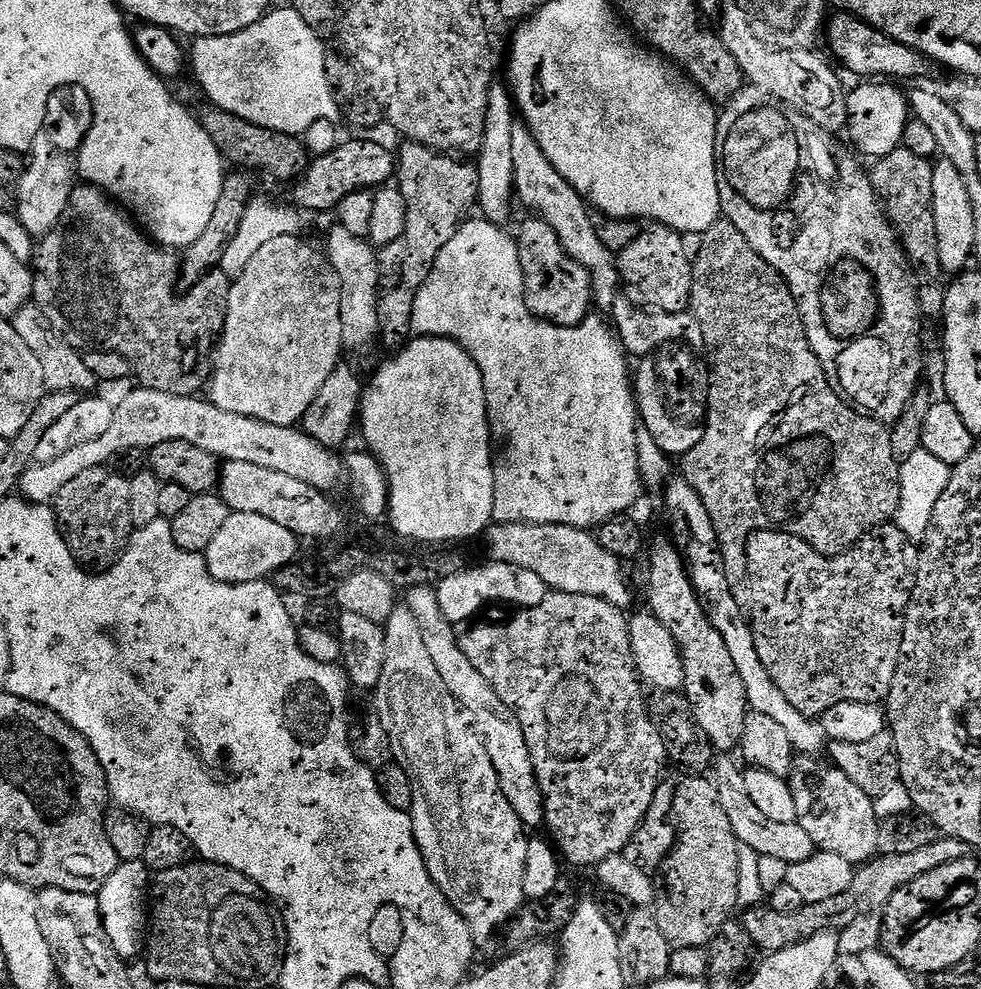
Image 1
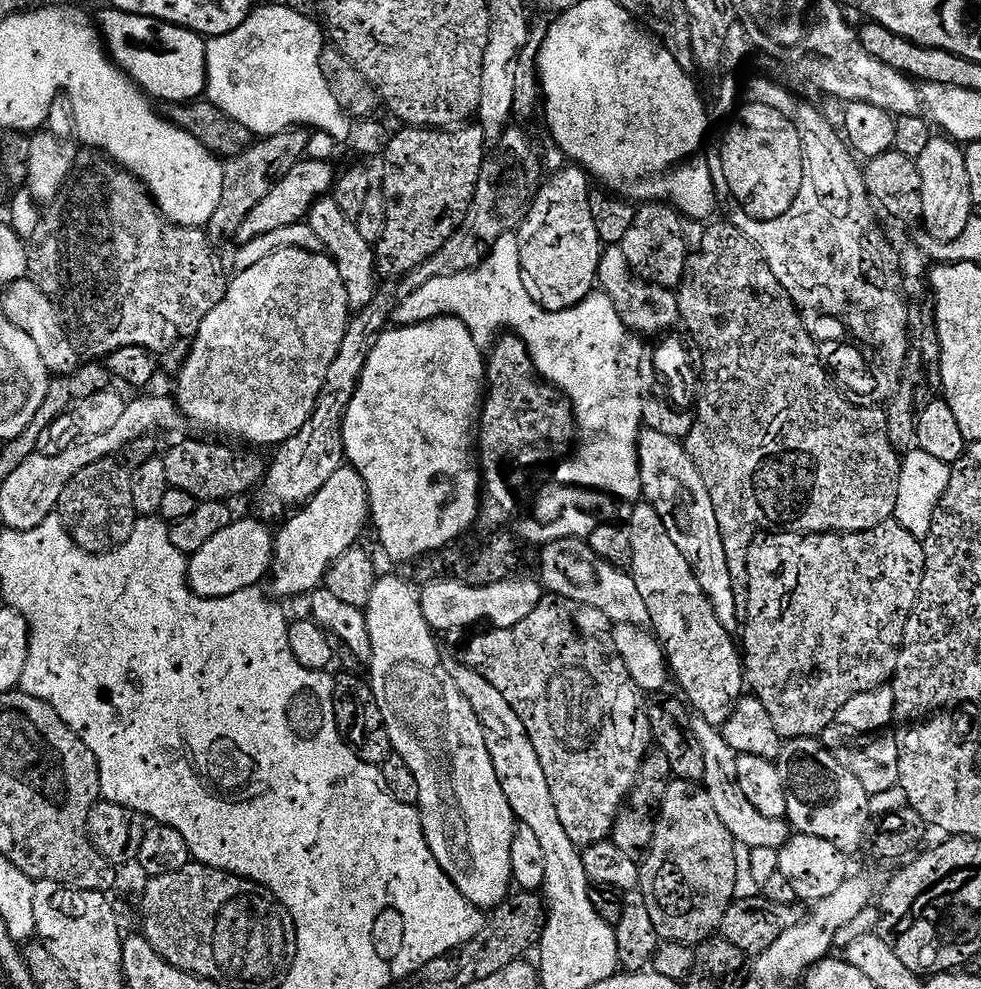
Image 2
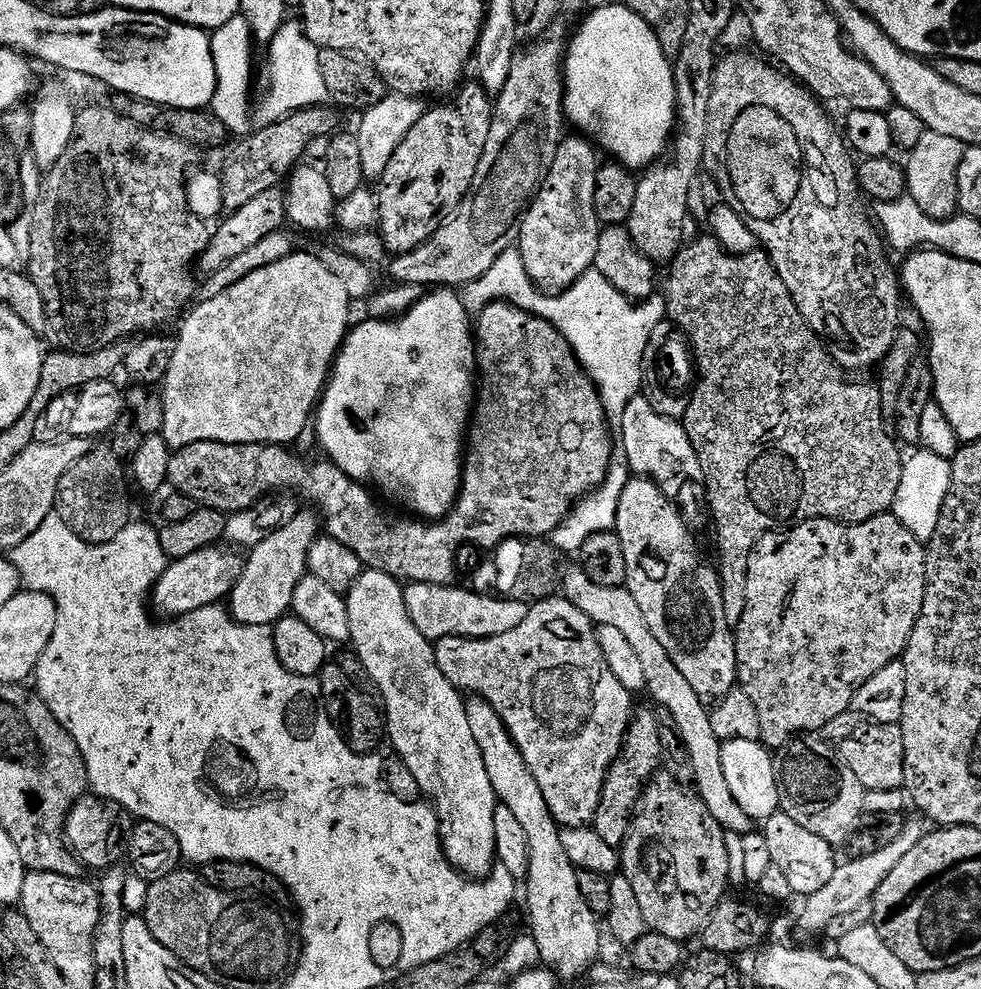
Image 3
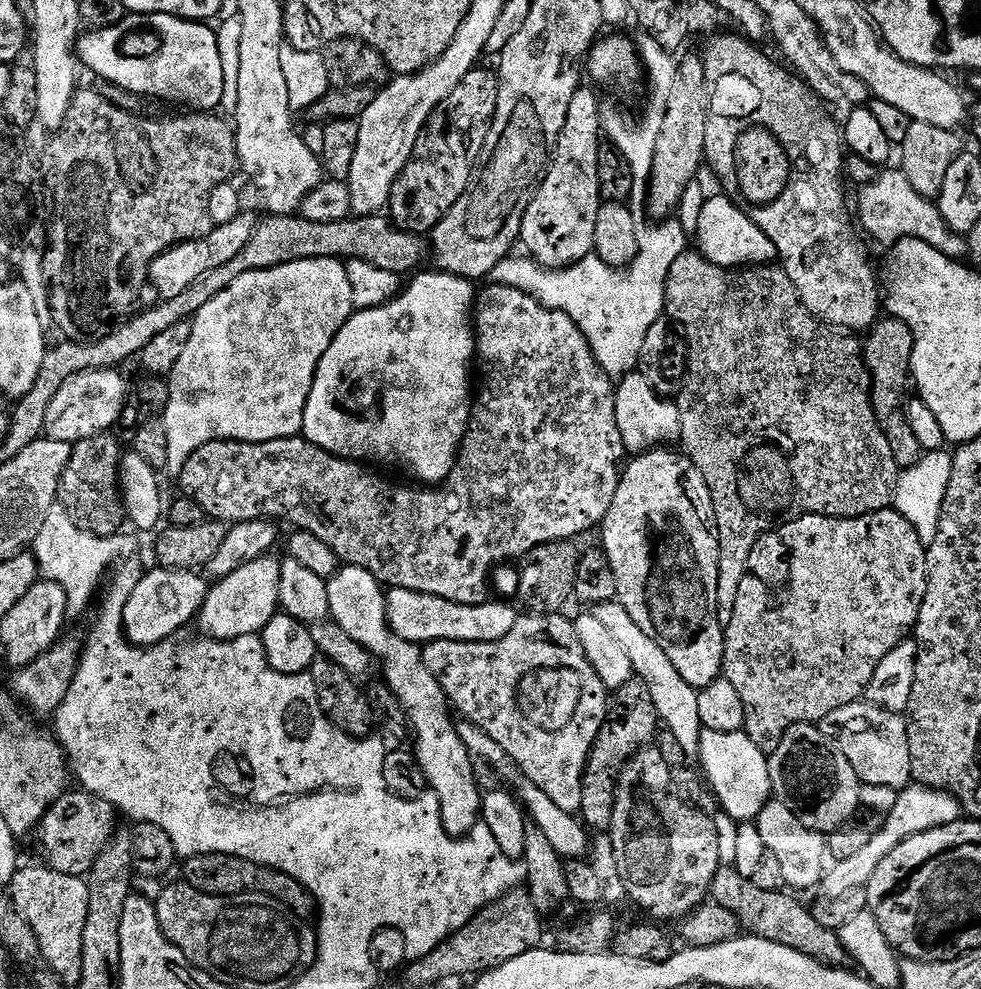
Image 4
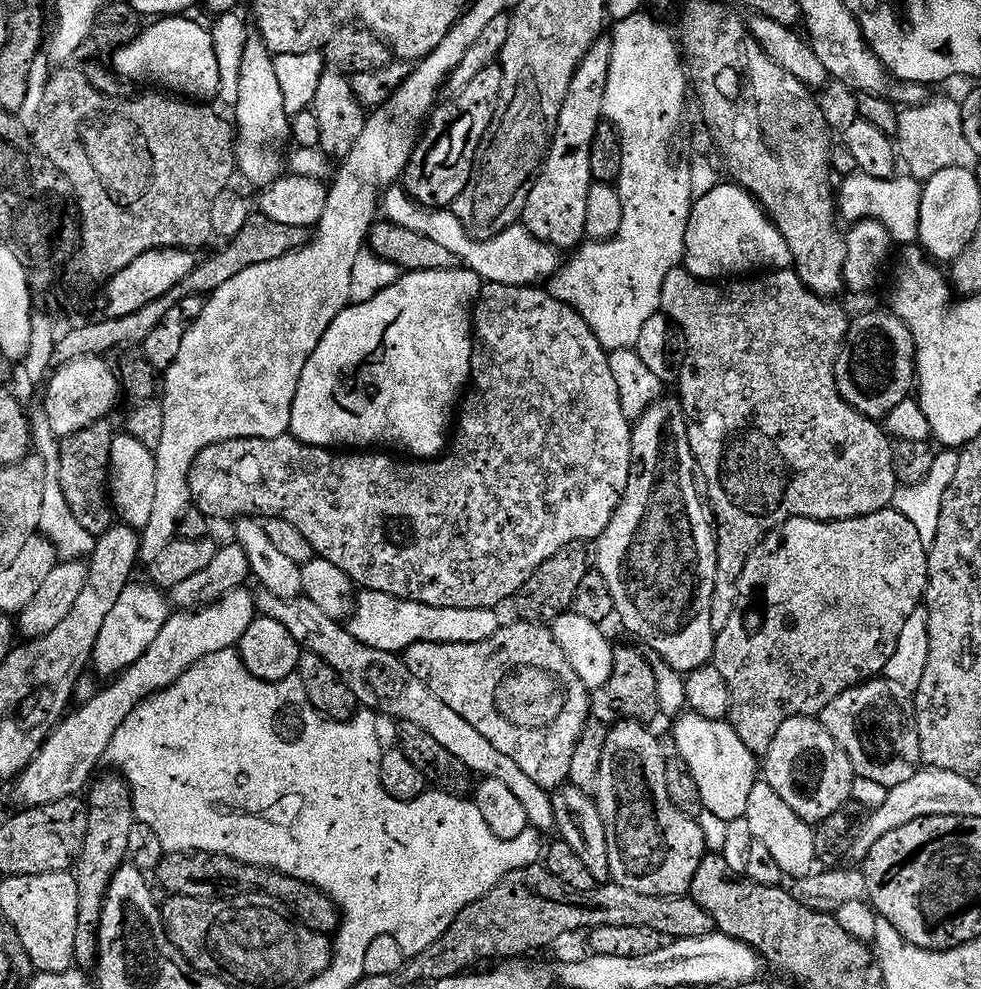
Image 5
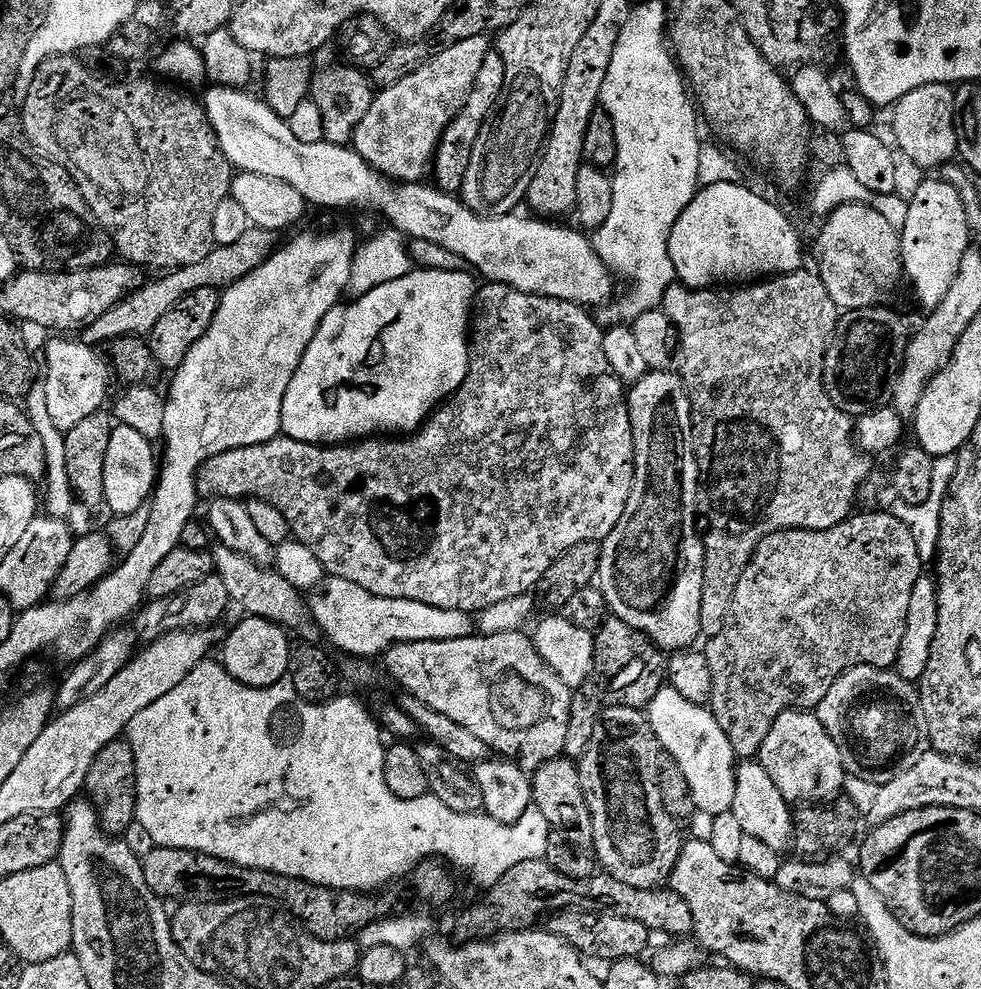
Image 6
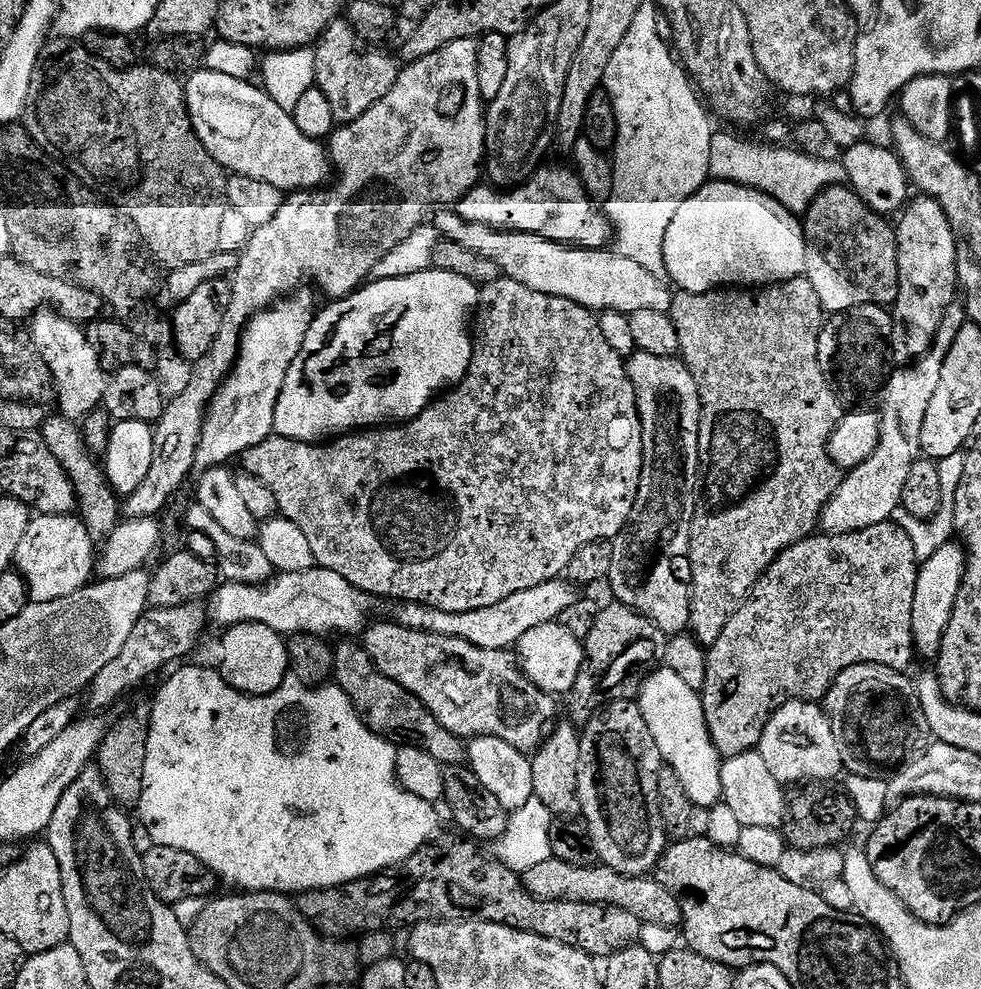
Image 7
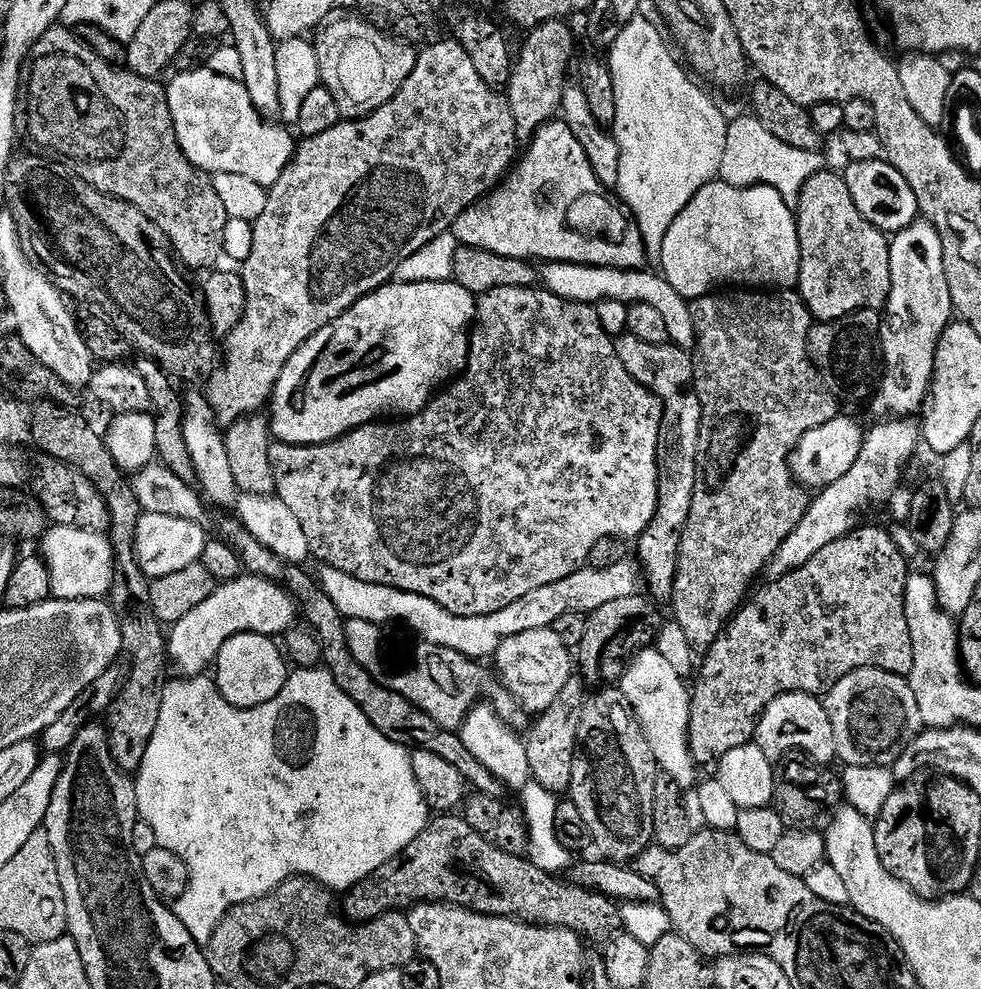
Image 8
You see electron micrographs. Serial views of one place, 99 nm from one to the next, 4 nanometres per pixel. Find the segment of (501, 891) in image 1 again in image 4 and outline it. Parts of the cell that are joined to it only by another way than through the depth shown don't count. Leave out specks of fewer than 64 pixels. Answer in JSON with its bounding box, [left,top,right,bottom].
[327,564,482,838]

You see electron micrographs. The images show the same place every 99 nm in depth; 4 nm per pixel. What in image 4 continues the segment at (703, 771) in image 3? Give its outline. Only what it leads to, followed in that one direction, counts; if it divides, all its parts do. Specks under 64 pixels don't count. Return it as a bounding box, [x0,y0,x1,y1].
[590,603,702,758]

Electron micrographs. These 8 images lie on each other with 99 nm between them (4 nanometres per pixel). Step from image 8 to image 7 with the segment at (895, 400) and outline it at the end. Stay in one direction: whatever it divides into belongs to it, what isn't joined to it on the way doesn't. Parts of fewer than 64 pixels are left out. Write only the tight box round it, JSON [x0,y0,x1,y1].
[891,194,958,362]

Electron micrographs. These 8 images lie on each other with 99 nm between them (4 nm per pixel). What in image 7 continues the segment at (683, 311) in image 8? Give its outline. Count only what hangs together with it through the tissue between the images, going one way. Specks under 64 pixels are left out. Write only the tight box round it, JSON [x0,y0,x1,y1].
[434,210,673,314]

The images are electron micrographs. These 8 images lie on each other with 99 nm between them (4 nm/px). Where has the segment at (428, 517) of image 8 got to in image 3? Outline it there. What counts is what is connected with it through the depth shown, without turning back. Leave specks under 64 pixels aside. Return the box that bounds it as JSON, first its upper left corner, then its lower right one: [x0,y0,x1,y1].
[168,300,614,585]

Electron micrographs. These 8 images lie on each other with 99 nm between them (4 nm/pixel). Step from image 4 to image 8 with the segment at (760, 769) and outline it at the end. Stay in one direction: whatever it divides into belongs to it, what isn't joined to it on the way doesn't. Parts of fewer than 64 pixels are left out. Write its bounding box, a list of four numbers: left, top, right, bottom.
[618,646,698,790]

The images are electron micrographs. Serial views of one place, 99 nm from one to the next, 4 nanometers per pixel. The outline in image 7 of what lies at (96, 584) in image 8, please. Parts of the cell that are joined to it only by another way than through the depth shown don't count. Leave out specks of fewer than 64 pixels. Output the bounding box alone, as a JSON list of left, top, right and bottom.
[14,514,98,603]

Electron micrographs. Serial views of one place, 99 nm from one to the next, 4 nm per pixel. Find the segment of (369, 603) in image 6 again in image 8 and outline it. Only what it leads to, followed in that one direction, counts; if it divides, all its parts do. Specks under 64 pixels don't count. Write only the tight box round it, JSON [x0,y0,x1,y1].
[166,574,298,677]

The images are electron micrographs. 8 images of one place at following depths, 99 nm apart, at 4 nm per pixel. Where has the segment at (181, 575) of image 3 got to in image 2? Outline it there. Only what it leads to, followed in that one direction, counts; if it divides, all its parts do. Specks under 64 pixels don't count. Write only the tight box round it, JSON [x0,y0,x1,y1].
[188,518,274,598]

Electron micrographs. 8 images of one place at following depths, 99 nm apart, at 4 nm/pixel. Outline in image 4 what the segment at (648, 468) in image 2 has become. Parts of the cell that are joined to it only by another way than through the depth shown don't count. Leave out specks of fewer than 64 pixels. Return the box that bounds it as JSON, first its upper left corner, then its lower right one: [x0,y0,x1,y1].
[614,370,680,454]

